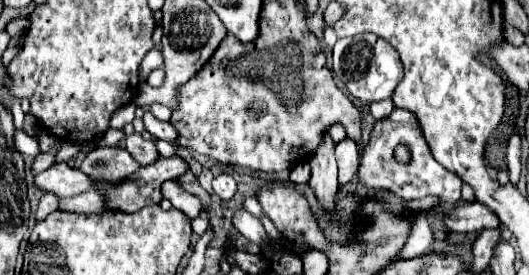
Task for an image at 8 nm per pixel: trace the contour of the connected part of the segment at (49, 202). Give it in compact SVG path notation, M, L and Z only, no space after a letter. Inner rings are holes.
M43 192L37 208L37 220L45 220L51 212L57 210L57 204L59 204L59 198L53 196L53 192Z

